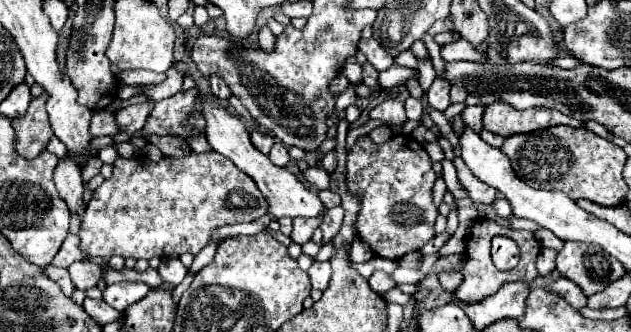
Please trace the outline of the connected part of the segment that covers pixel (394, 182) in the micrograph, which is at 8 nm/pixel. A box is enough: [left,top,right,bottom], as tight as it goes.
[347,135,439,261]

